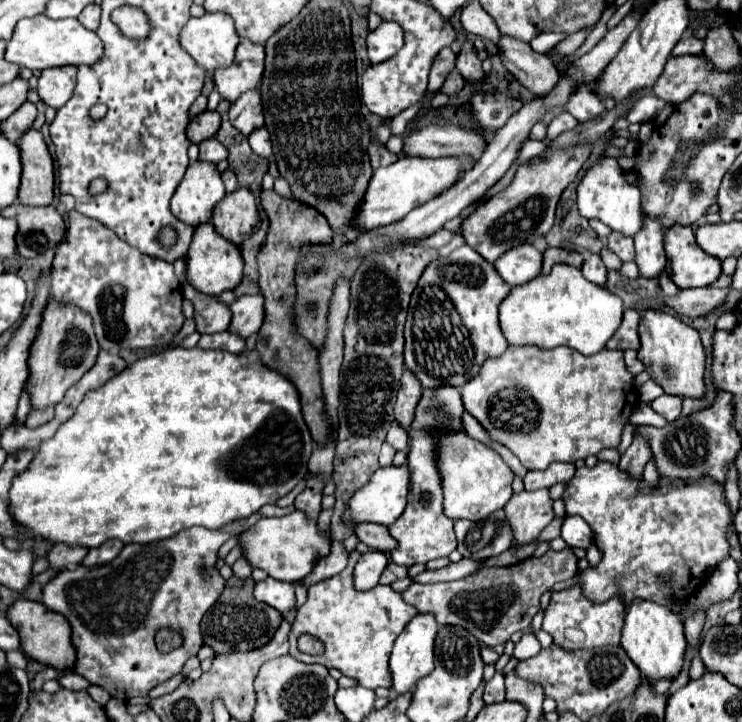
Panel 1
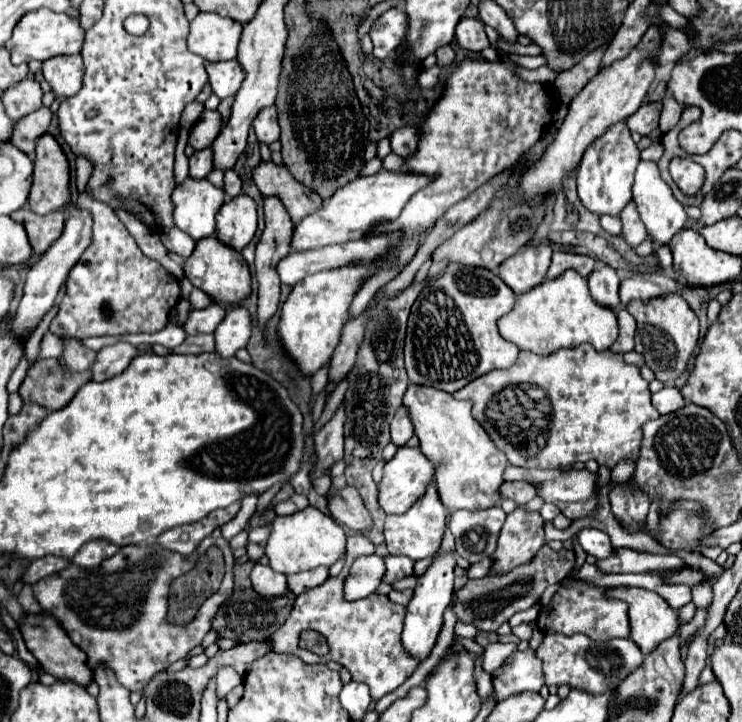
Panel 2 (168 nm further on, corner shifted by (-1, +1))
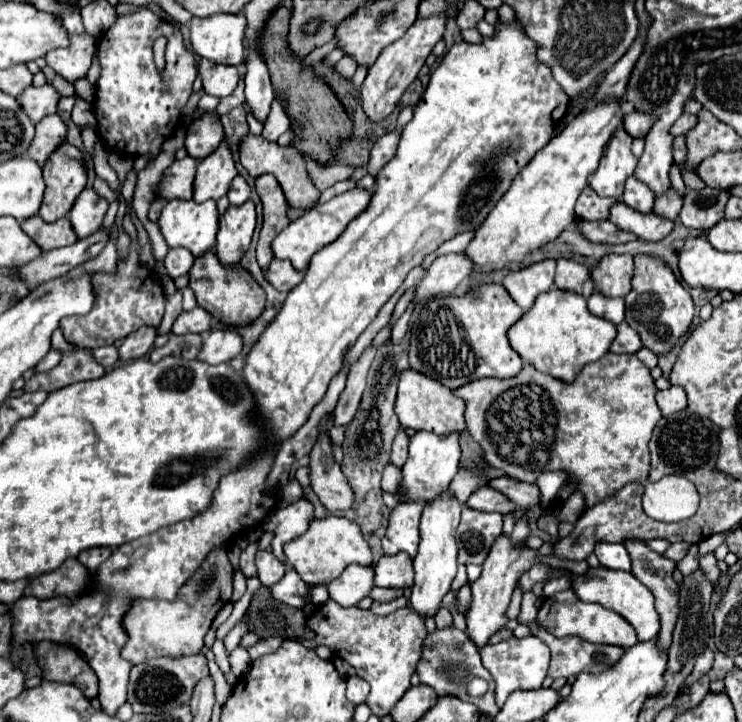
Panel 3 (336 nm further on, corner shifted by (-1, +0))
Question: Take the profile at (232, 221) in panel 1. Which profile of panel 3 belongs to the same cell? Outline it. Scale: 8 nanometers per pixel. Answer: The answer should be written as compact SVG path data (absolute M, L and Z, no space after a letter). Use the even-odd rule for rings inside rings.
M247 200L241 206L229 206L221 220L217 232L217 258L221 264L237 264L251 244L255 230L255 204Z

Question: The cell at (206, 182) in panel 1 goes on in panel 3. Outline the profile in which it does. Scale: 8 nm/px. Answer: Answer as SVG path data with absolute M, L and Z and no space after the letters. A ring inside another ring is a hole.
M169 200L161 212L159 228L171 248L183 246L189 248L193 256L201 256L215 246L217 220L219 220L219 212L215 200L207 200L201 204L197 204L195 200Z

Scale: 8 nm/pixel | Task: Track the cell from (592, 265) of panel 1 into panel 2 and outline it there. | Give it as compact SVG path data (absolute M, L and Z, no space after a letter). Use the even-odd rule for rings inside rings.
M605 265L601 271L593 271L593 275L589 275L587 281L591 295L599 305L609 309L619 307L619 277L609 265Z

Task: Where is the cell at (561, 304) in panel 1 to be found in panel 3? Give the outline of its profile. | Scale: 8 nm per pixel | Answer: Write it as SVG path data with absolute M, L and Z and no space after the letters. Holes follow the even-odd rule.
M551 288L537 296L533 308L529 308L529 312L525 312L507 332L513 350L519 352L525 362L531 362L541 372L557 376L559 380L573 380L583 364L595 362L609 352L615 334L613 322L589 312L587 298L577 296L575 292L561 292L559 288Z

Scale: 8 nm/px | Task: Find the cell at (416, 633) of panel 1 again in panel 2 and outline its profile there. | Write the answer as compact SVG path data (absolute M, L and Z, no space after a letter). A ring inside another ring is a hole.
M435 553L433 563L427 567L427 571L417 579L417 585L413 589L413 599L407 605L407 617L405 617L405 629L403 629L403 645L405 649L419 661L427 659L431 653L437 635L443 625L443 611L451 603L453 597L453 579L455 579L455 553Z

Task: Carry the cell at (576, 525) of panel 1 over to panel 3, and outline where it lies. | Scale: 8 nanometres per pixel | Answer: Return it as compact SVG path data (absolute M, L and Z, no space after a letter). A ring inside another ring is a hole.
M597 542L593 554L599 558L601 566L611 570L629 570L631 560L623 544L609 544L609 542Z

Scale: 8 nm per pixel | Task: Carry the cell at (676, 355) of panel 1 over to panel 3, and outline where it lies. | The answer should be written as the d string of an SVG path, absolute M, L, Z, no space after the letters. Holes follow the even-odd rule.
M635 256L633 290L625 296L625 302L625 322L637 330L643 346L657 356L665 356L675 348L675 344L687 334L695 316L691 294L677 282L671 268L649 256Z

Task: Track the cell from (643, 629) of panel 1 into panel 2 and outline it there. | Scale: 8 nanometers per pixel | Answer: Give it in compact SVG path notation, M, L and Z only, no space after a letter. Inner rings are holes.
M609 587L605 597L621 599L629 605L631 639L639 645L643 655L677 631L677 613L655 591L643 587Z

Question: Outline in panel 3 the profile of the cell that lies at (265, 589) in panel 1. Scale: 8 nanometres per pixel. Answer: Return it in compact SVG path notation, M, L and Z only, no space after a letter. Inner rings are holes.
M257 552L257 558L255 558L255 566L257 566L257 576L261 580L263 586L271 588L273 584L277 584L285 572L287 572L287 566L281 564L281 560L277 560L271 552Z

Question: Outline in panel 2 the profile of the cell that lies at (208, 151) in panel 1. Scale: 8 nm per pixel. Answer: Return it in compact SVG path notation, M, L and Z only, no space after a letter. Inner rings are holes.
M201 149L201 151L195 151L193 157L189 157L189 177L193 179L205 179L213 165L211 165L211 151L209 149Z

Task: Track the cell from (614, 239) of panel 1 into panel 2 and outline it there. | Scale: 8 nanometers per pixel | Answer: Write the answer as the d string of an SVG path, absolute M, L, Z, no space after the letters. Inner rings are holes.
M629 203L623 211L621 211L621 221L623 221L623 233L621 237L625 237L625 241L631 247L637 247L645 237L647 237L647 229L639 217L637 205Z

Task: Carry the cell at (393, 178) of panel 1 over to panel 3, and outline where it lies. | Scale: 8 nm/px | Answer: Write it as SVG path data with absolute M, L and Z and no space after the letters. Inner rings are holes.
M353 188L349 192L343 192L335 198L331 198L329 202L323 202L323 204L317 204L315 208L311 208L309 212L305 212L301 218L295 218L275 240L273 240L273 254L275 258L281 258L281 260L289 260L297 270L305 270L309 266L309 260L311 256L325 248L327 244L335 242L343 232L345 228L349 226L349 222L353 218L357 218L365 208L367 204L371 202L371 196L373 192L367 190L367 188Z

